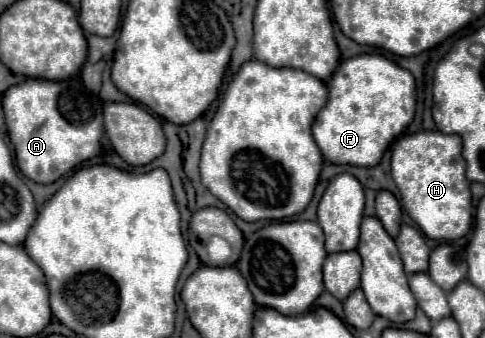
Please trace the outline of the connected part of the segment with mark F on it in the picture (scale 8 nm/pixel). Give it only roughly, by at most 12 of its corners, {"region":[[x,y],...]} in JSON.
{"region":[[384,55],[343,59],[312,125],[330,163],[374,167],[416,111]]}

